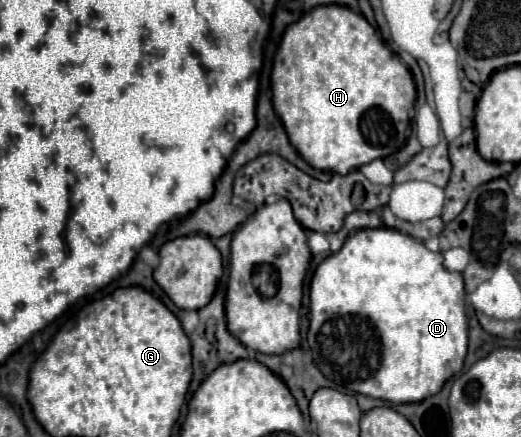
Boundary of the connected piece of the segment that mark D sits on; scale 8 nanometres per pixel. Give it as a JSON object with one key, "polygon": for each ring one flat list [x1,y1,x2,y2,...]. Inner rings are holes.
{"polygon":[[363,228,353,232,343,248,339,252,333,252,327,256,315,270,313,280,311,280,311,322,309,322,309,332,307,332,307,342,313,352,313,360,317,368,335,384,357,392,365,394,371,398,381,398,389,400,393,404,407,404,407,402,421,402,433,394,437,394,447,378,457,374,463,366,465,354,467,354,467,316,465,316,465,288,463,288,463,276,459,272,449,272,443,268,443,256,441,252,433,252,425,248,423,242,417,242,411,236,405,236,399,230,393,228]]}

